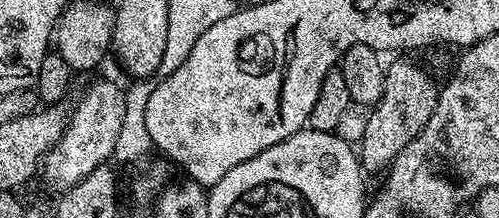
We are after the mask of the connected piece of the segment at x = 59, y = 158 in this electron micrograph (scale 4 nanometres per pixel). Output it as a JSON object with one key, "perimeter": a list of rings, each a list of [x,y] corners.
{"perimeter":[[[100,79],[90,84],[84,96],[77,101],[76,108],[71,108],[68,128],[45,155],[42,164],[42,176],[56,193],[63,193],[78,185],[86,173],[94,173],[96,167],[105,166],[115,156],[122,117],[126,117],[124,93],[123,86],[119,87],[108,79]]]}

